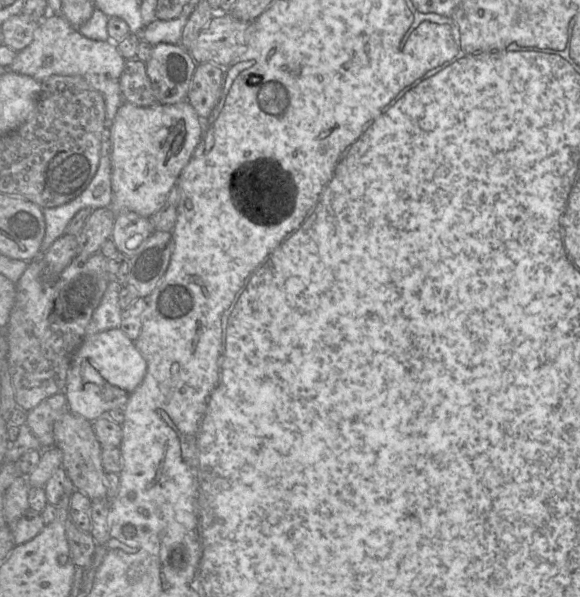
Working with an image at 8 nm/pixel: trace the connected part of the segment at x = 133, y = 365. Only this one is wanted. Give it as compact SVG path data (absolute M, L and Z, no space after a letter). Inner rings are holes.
M120 328L86 336L74 353L67 373L64 394L68 409L93 422L113 408L125 408L146 373L147 363L135 341Z

